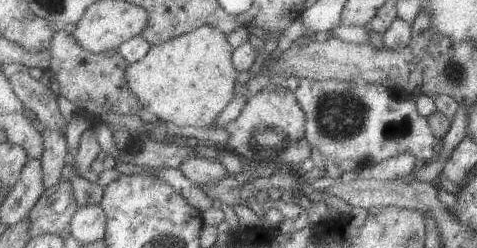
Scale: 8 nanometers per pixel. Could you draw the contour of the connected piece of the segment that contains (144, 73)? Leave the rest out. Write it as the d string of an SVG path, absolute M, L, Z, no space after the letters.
M205 25L151 46L142 61L127 66L126 81L143 107L166 124L188 128L213 126L219 113L239 94L236 85L239 72L232 63L234 50L226 35Z

